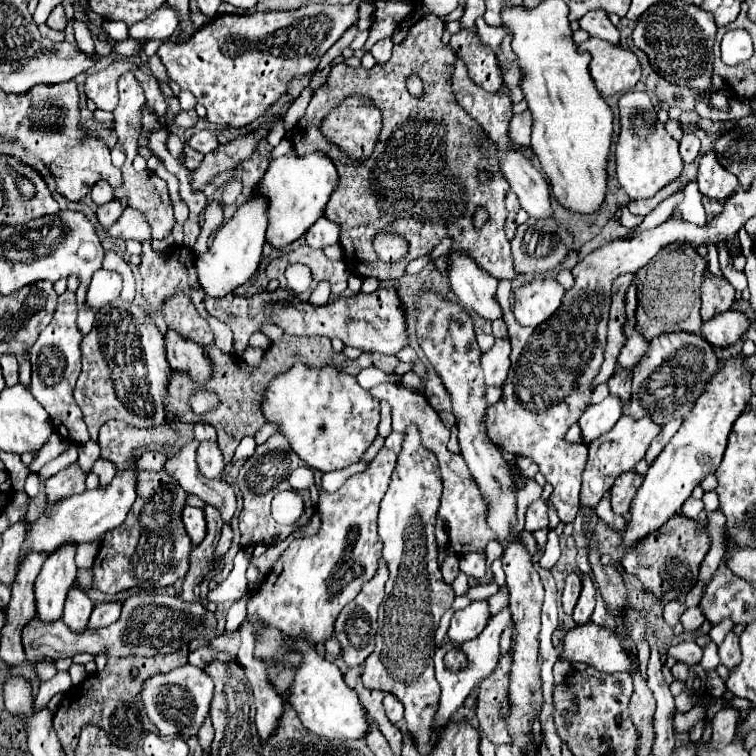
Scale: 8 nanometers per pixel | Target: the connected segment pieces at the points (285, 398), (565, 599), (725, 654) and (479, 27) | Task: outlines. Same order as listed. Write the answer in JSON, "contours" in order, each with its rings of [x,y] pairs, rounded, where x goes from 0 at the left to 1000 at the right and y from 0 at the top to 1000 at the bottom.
{"contours":[[[[392,480],[365,496],[347,522],[347,546],[352,560],[362,560],[373,570],[389,599],[407,618],[426,626],[476,610],[492,589],[503,560],[503,533],[474,509],[471,499],[439,483],[410,488],[402,480]]],[[[751,761],[749,763],[749,771],[746,771],[746,779],[743,779],[743,803],[746,808],[754,813],[765,790],[767,790],[767,779],[770,779],[770,763],[767,761]]],[[[966,835],[960,840],[960,845],[955,848],[955,856],[950,853],[950,866],[952,866],[952,874],[963,885],[968,885],[981,872],[981,861],[979,861],[979,853],[976,853],[976,840],[971,835]]],[[[632,22],[627,33],[630,33],[630,46],[632,46],[643,60],[648,60],[653,67],[659,67],[659,60],[664,57],[664,52],[667,52],[667,46],[669,46],[669,38],[653,38],[653,36],[643,33],[643,30],[638,28],[638,22]]]]}

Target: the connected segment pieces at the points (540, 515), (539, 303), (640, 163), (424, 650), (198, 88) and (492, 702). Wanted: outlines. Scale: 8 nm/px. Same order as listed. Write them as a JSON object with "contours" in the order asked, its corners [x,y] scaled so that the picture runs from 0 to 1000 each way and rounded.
{"contours":[[[[712,660],[698,668],[696,676],[696,702],[712,702],[725,697],[725,668],[722,663]]],[[[706,366],[680,385],[680,419],[688,430],[720,427],[743,401],[746,380],[730,366]]],[[[833,120],[820,131],[820,184],[815,192],[815,213],[817,239],[836,266],[865,261],[902,229],[905,216],[897,202],[897,187],[881,176],[854,123]]],[[[540,562],[532,581],[532,594],[524,607],[524,618],[519,623],[516,644],[503,665],[503,684],[500,684],[500,705],[508,716],[508,742],[513,745],[513,771],[511,771],[511,787],[503,803],[500,816],[500,835],[497,835],[497,858],[481,877],[479,901],[484,911],[503,911],[511,917],[519,917],[526,922],[526,927],[534,933],[534,954],[542,970],[548,970],[548,978],[553,988],[563,985],[569,980],[569,954],[574,951],[574,943],[579,940],[579,925],[582,911],[579,901],[574,896],[574,835],[579,832],[582,816],[590,806],[598,803],[601,782],[595,774],[587,771],[579,745],[579,729],[577,729],[577,710],[574,710],[574,694],[577,681],[582,671],[585,657],[585,631],[579,620],[577,604],[558,591],[556,573],[550,562]]],[[[421,4],[421,7],[407,7],[407,9],[397,9],[397,12],[389,12],[389,15],[362,15],[362,17],[349,17],[349,20],[331,20],[331,22],[294,22],[294,28],[280,28],[278,33],[272,33],[267,41],[262,41],[249,57],[225,57],[225,54],[217,54],[212,60],[212,65],[206,67],[206,73],[212,75],[212,81],[217,83],[220,89],[220,97],[222,102],[238,112],[238,118],[246,118],[251,120],[262,136],[270,136],[272,147],[275,147],[275,160],[286,168],[323,168],[323,165],[331,165],[333,160],[339,160],[341,155],[347,155],[373,126],[378,126],[378,118],[386,107],[386,102],[397,102],[397,99],[407,99],[413,94],[418,94],[421,83],[423,83],[423,75],[452,49],[452,44],[468,33],[474,25],[474,7],[471,4],[463,4],[463,7],[431,7],[431,4]]],[[[667,866],[653,890],[632,906],[632,954],[638,967],[653,985],[675,983],[664,943],[669,943],[669,890],[675,885],[675,866]]]]}

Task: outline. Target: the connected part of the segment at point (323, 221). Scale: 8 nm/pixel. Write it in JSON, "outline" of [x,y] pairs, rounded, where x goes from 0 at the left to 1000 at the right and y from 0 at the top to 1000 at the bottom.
{"outline":[[[423,287],[423,292],[418,292],[407,308],[405,308],[405,321],[410,327],[431,327],[431,324],[442,324],[447,321],[447,311],[450,303],[444,295],[434,292],[431,287]]]}

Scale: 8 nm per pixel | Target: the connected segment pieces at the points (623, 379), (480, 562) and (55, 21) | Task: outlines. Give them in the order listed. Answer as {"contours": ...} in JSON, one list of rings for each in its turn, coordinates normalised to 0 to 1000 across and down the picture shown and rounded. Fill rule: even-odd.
{"contours":[[[[820,491],[817,496],[804,501],[804,515],[807,522],[817,525],[825,533],[825,541],[831,541],[831,530],[833,530],[833,491]]],[[[622,731],[616,737],[608,739],[608,755],[616,758],[619,763],[638,763],[643,755],[643,737],[638,737],[638,731]]],[[[77,7],[69,17],[66,17],[66,22],[63,22],[63,28],[61,28],[61,33],[66,36],[66,38],[74,38],[74,41],[85,41],[85,36],[90,33],[90,25],[87,25],[87,20],[85,20],[85,12]]]]}

